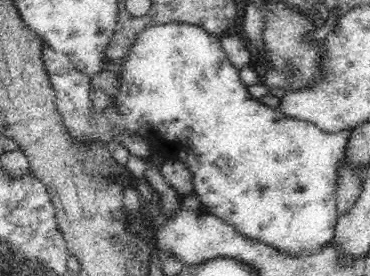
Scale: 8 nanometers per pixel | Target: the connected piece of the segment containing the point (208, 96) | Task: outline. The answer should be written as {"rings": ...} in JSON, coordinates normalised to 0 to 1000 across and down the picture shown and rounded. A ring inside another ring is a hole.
{"rings":[[[414,80],[381,109],[351,174],[341,181],[327,225],[316,225],[316,250],[305,250],[305,293],[295,293],[295,366],[284,366],[284,395],[273,395],[273,424],[284,428],[281,464],[295,467],[308,504],[346,504],[349,493],[376,493],[403,511],[414,562],[432,565],[443,583],[489,587],[500,612],[511,612],[511,656],[522,659],[522,703],[541,721],[543,743],[565,757],[565,775],[608,801],[622,826],[638,830],[654,855],[676,870],[695,870],[719,895],[741,899],[762,924],[781,931],[846,928],[889,899],[889,880],[905,851],[905,822],[919,786],[911,761],[914,591],[935,562],[935,529],[951,467],[924,467],[905,482],[878,482],[843,442],[814,428],[781,424],[751,391],[716,380],[692,362],[668,312],[646,283],[646,254],[614,207],[597,167],[592,130],[578,130],[543,105],[543,94],[503,87],[500,80]]]}

